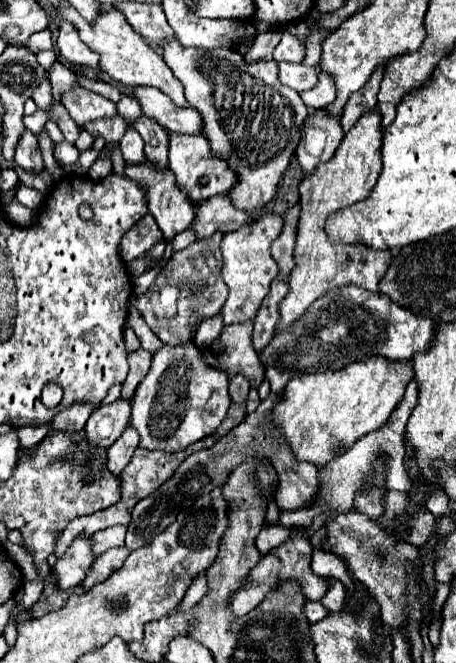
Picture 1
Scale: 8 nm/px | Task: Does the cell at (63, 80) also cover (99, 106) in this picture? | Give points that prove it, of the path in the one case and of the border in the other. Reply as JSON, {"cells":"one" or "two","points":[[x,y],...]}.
{"cells":"two","points":[[61,105],[63,93],[81,87]]}

